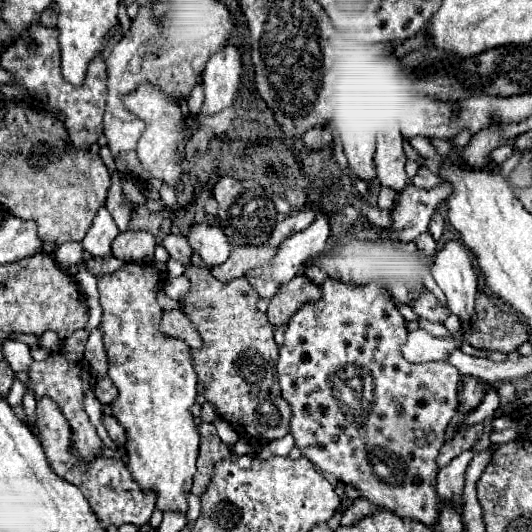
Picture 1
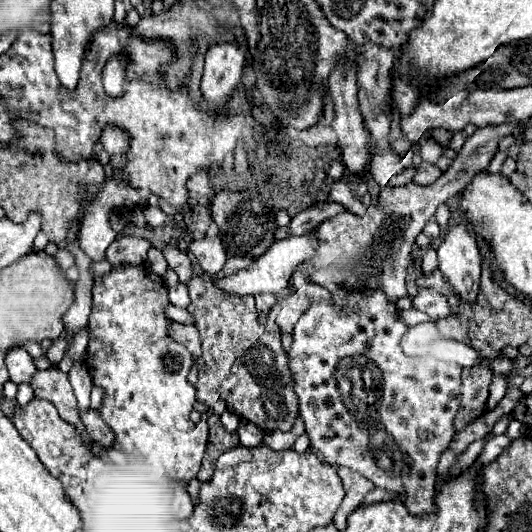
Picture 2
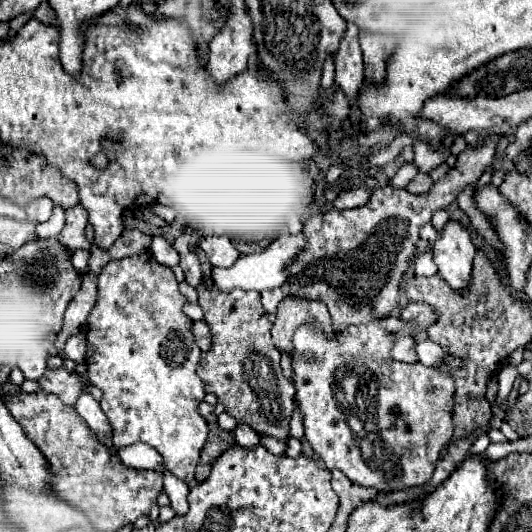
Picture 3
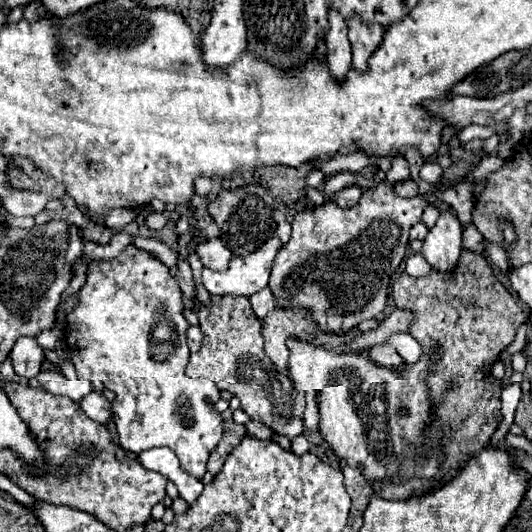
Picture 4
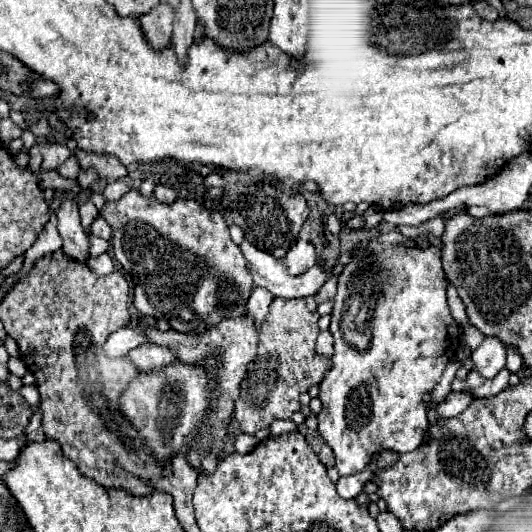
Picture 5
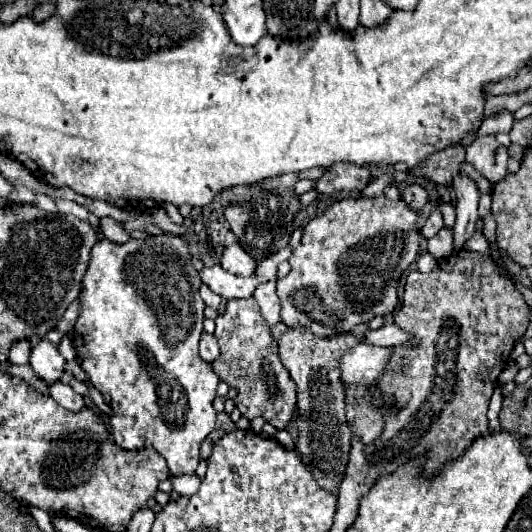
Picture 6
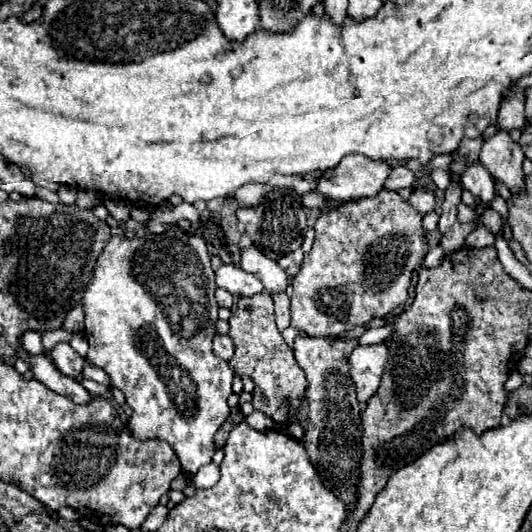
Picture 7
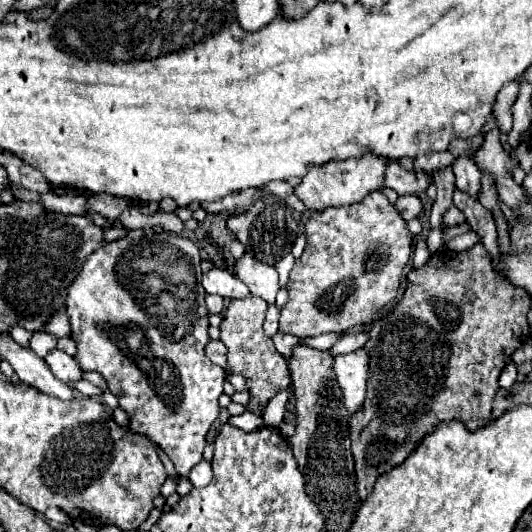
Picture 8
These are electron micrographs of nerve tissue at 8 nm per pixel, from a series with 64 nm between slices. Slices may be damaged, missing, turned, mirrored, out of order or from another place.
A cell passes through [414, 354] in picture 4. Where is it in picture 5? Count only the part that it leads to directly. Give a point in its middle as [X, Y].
[116, 344]

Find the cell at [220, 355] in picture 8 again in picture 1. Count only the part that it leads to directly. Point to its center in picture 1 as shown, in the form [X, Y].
[173, 325]

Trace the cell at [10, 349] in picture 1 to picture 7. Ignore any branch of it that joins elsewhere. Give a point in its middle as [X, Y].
[62, 355]

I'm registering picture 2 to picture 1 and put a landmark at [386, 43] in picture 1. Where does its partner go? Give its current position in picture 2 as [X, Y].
[381, 50]

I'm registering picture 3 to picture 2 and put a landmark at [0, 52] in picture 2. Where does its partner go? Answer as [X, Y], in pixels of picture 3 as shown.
[5, 45]

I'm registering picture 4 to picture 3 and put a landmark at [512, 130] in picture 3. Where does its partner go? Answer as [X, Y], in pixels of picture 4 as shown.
[501, 130]

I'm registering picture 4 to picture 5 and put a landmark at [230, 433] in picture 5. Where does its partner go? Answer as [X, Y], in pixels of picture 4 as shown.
[312, 433]

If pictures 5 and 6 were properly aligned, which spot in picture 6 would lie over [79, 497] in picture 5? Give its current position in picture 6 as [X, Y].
[452, 497]

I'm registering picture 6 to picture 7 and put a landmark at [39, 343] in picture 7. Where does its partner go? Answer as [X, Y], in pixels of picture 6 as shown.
[28, 346]

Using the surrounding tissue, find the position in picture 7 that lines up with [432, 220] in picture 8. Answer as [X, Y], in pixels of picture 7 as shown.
[443, 217]

